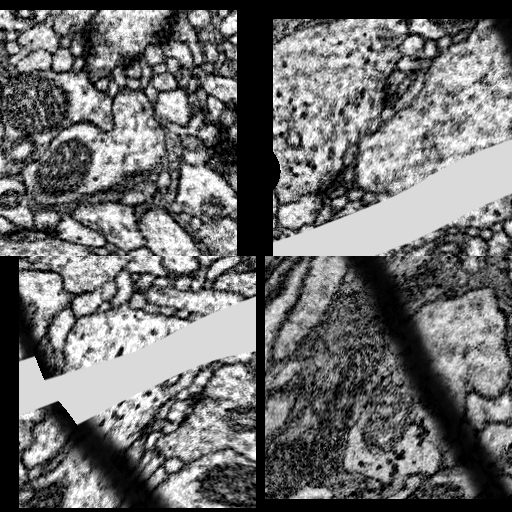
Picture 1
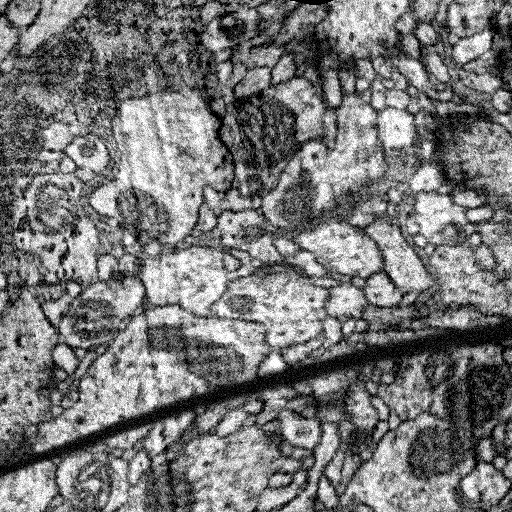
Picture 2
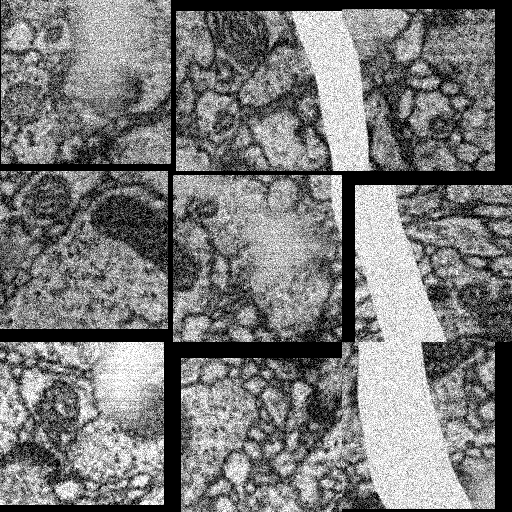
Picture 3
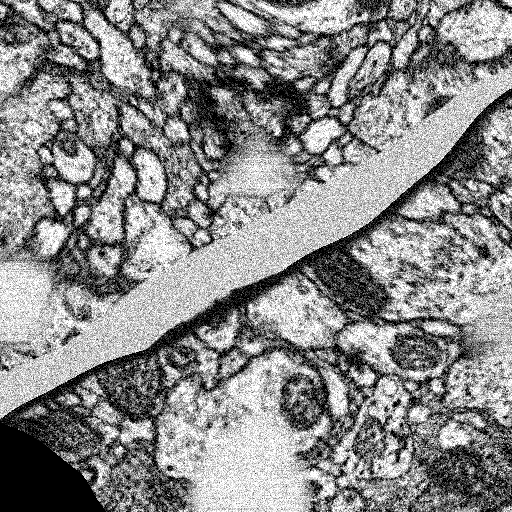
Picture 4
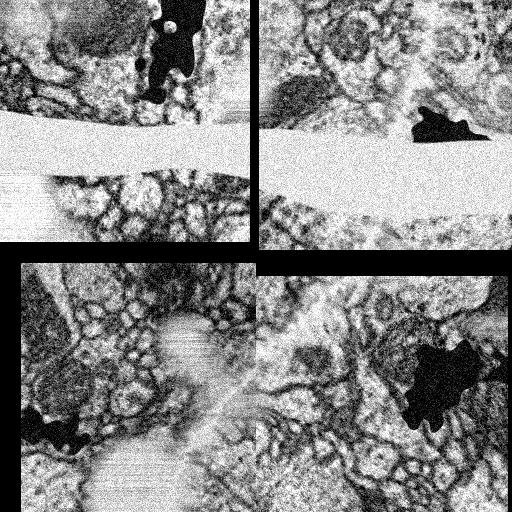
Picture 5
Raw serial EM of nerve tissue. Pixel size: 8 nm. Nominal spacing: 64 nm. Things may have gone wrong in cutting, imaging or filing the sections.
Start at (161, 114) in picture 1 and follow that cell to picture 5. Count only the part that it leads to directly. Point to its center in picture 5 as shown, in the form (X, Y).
(375, 458)

